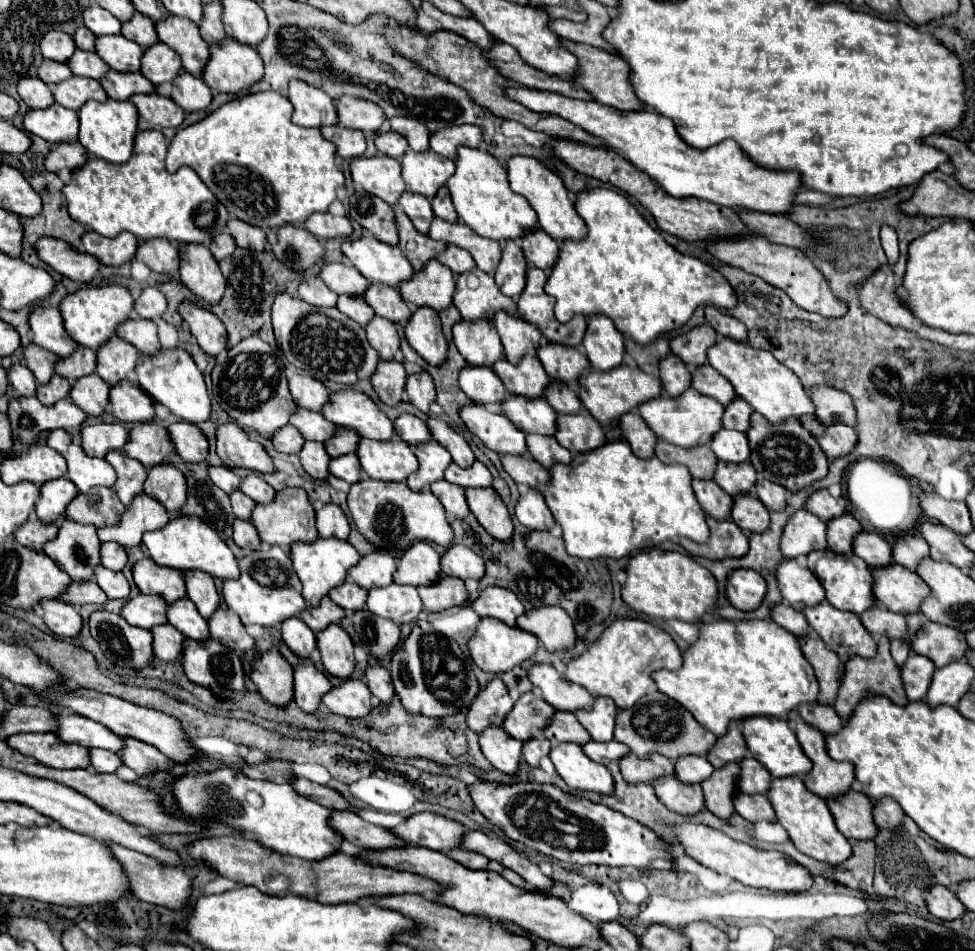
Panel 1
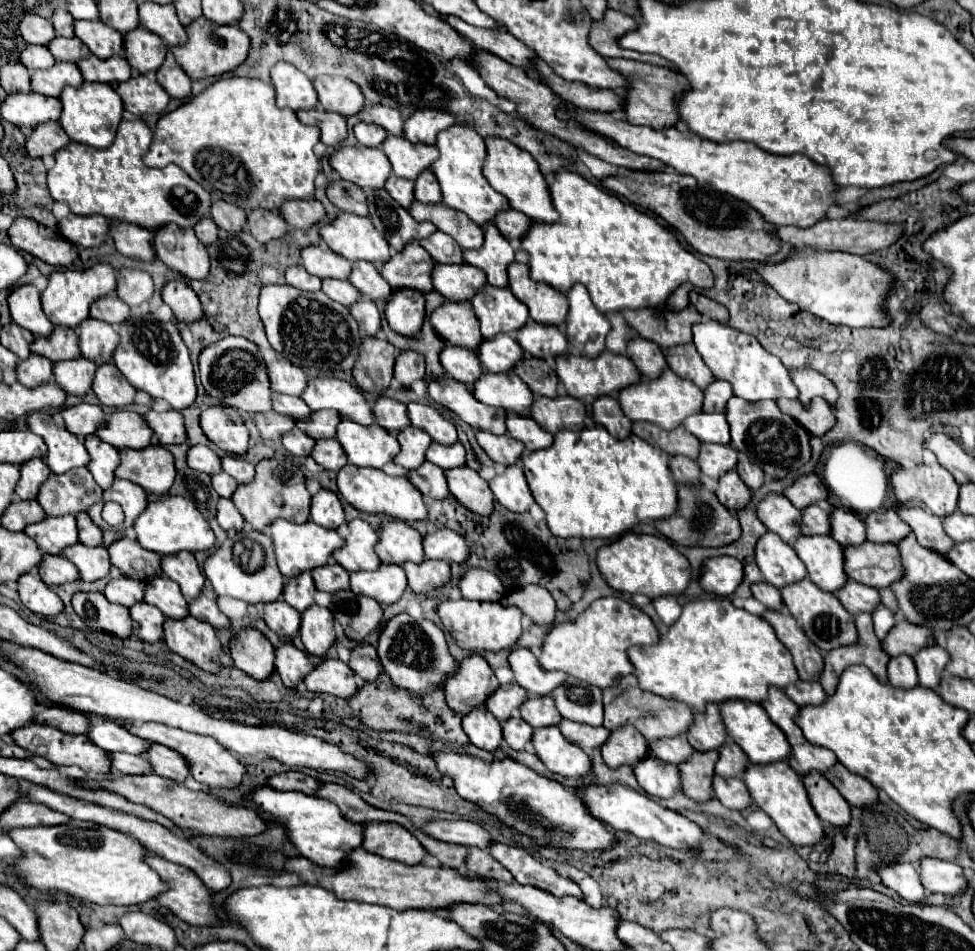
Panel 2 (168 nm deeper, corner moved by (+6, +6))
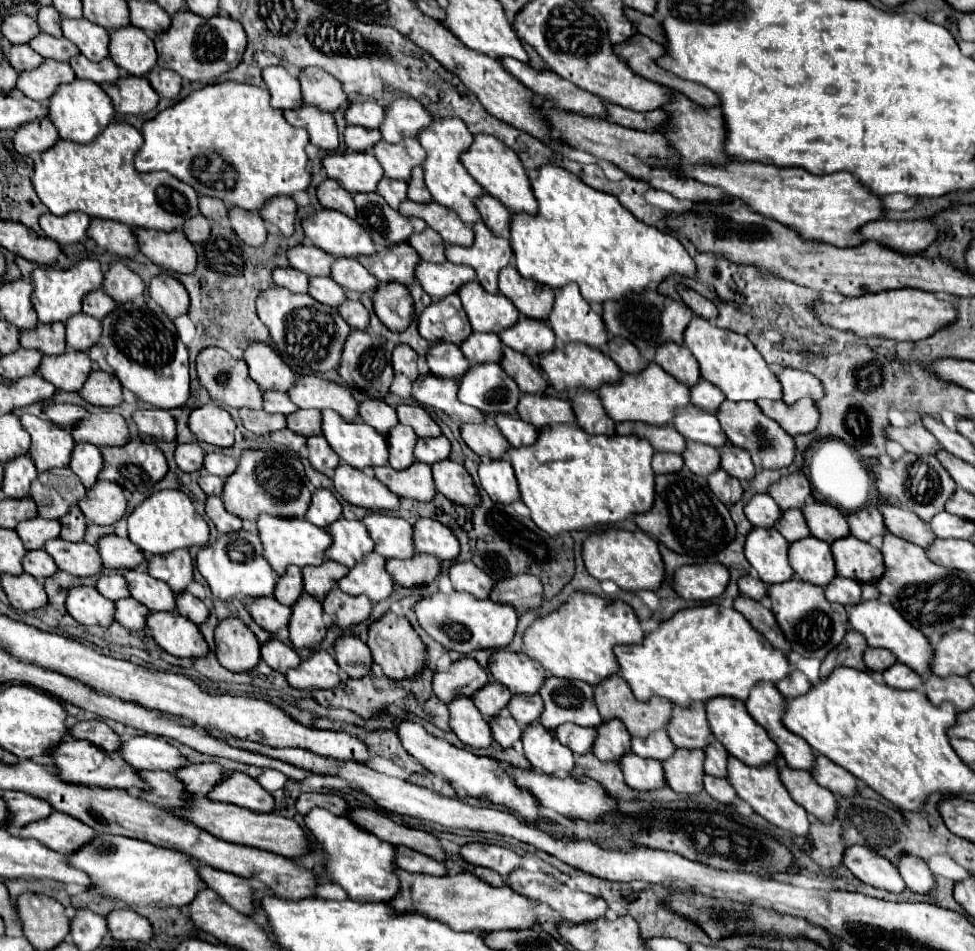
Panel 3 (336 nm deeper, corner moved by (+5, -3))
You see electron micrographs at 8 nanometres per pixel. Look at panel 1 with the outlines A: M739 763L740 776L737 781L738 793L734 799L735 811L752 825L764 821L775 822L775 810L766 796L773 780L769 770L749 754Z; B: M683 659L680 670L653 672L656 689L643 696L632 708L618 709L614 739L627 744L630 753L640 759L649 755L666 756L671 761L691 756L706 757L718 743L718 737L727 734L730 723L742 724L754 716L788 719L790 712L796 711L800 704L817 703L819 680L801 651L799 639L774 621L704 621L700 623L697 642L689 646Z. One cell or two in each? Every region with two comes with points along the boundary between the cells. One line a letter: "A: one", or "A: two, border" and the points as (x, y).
A: two, border (738, 791), (740, 790), (748, 794), (765, 795)
B: two, border (656, 689), (677, 700), (717, 737)

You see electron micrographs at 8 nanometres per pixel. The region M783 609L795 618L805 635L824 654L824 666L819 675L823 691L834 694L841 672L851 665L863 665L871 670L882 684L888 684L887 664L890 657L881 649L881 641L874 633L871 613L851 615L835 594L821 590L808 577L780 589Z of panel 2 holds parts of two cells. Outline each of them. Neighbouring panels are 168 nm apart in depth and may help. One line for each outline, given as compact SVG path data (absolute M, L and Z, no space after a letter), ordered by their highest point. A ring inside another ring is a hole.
M808 577L793 582L780 589L783 601L783 609L795 618L797 624L803 629L805 635L814 646L822 651L823 654L834 650L838 646L854 644L857 638L857 630L854 615L845 610L835 594L821 590Z
M858 613L854 619L857 630L854 644L838 646L824 654L824 666L818 682L827 695L834 694L841 672L851 665L866 666L879 682L888 684L887 664L890 657L881 649L881 641L874 633L871 613Z

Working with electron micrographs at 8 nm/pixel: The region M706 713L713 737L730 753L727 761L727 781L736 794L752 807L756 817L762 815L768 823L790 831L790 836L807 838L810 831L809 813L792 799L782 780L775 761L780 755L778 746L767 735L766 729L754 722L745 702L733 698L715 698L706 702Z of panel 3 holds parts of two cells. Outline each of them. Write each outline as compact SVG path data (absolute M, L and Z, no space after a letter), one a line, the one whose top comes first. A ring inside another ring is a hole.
M715 698L706 702L705 706L713 737L722 743L726 752L745 765L751 765L751 767L762 767L769 763L775 763L780 755L778 746L775 746L770 735L767 735L766 729L753 721L746 709L745 702L739 702L733 698Z
M730 756L727 761L727 781L736 790L738 797L752 807L756 817L762 815L768 823L772 823L784 831L790 831L790 836L807 838L812 819L810 819L809 813L798 805L788 793L784 783L780 780L780 770L775 763L762 767L751 767L736 757Z

